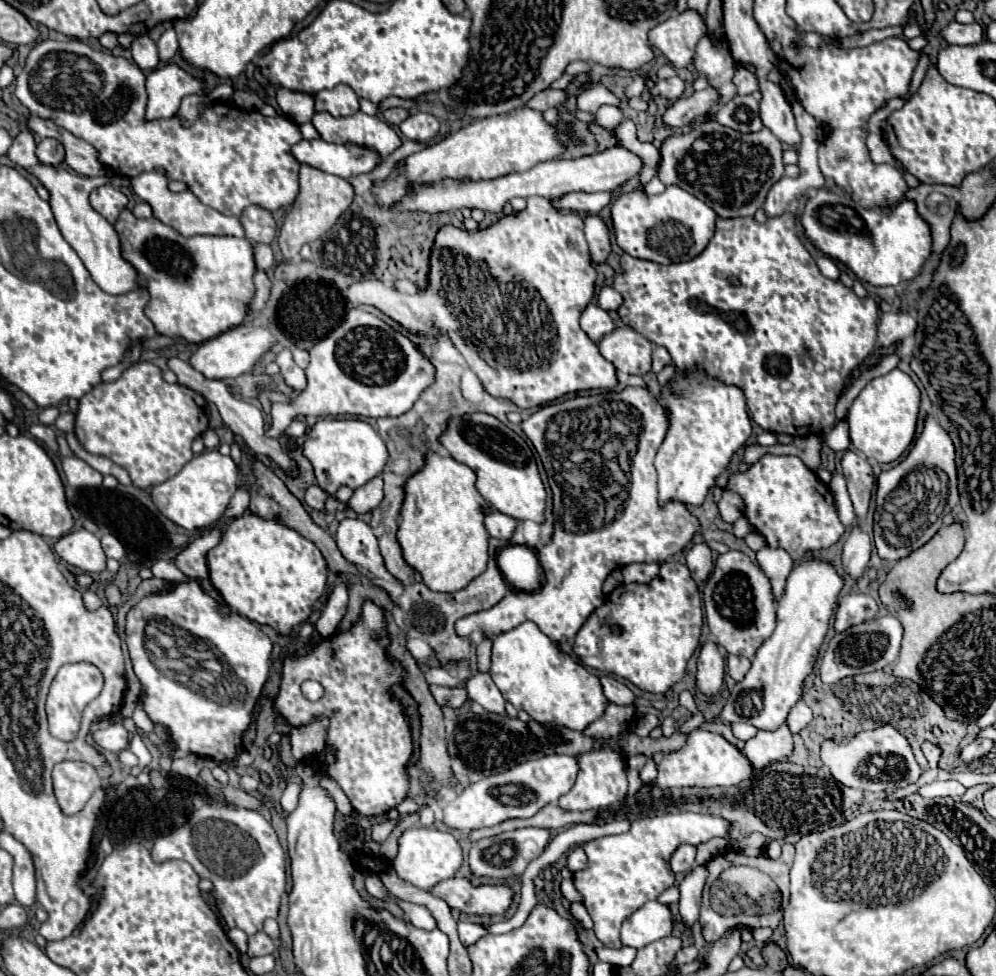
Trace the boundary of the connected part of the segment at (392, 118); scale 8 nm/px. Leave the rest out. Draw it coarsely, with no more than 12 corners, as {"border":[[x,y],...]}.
{"border":[[402,107],[384,111],[384,119],[399,126],[410,112]]}

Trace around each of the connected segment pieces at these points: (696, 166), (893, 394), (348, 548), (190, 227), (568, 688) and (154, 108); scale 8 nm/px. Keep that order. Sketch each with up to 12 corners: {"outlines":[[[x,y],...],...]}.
{"outlines":[[[770,129],[670,135],[658,177],[752,217],[784,175]],[[900,369],[848,411],[852,445],[878,463],[912,443],[920,391]],[[340,521],[336,543],[348,561],[402,585],[384,567],[370,525]],[[164,169],[132,179],[154,217],[178,233],[244,237],[240,221],[172,193]],[[532,621],[494,639],[490,677],[540,725],[584,731],[600,679]],[[178,65],[146,77],[146,121],[174,117],[202,81]]]}

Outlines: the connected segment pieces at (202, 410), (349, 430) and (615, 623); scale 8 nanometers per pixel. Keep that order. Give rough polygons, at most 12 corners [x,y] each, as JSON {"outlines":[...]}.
{"outlines":[[[148,361],[80,399],[76,437],[140,489],[208,429],[204,397]],[[320,419],[304,455],[334,495],[382,473],[388,449],[360,419]],[[690,569],[620,585],[578,631],[584,665],[666,693],[700,643]]]}

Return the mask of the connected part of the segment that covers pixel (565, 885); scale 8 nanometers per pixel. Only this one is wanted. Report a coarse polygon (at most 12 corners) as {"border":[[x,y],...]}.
{"border":[[572,881],[560,883],[560,891],[570,903],[582,903],[582,895]]}

